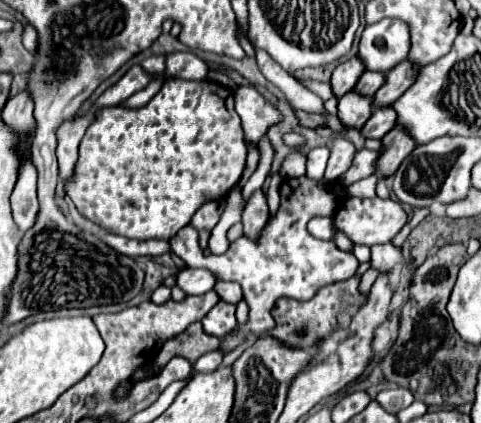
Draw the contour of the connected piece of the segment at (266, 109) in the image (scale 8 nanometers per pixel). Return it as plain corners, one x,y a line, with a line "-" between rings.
239,86
234,98
235,111
241,116
247,141
257,143
273,124
283,122
283,114
253,86

